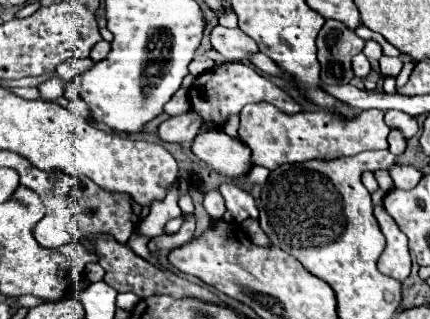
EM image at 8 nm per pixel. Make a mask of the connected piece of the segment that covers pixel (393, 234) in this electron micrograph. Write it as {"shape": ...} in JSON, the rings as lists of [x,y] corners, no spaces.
{"shape":[[[374,206],[374,216],[380,224],[382,234],[386,236],[386,250],[382,252],[378,260],[378,270],[394,280],[406,280],[410,274],[410,250],[408,250],[408,238],[404,232],[396,226],[392,216],[384,212],[384,206]]]}

